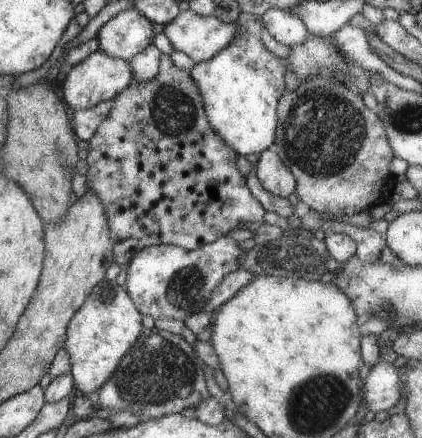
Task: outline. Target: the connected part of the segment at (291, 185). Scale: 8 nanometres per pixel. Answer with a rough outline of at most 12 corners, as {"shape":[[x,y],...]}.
{"shape":[[273,148],[253,165],[270,194],[287,199],[296,180]]}

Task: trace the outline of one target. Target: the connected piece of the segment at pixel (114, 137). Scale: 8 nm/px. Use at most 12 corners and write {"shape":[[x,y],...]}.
{"shape":[[189,74],[115,96],[86,184],[118,266],[265,215]]}

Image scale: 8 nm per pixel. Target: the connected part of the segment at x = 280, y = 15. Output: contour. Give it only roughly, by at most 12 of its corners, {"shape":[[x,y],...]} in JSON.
{"shape":[[267,9],[259,20],[275,42],[288,47],[311,36],[287,9]]}

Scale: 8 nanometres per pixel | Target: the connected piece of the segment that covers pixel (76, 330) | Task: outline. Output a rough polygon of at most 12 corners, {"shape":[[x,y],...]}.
{"shape":[[97,284],[70,320],[74,388],[93,395],[143,329],[122,286]]}

